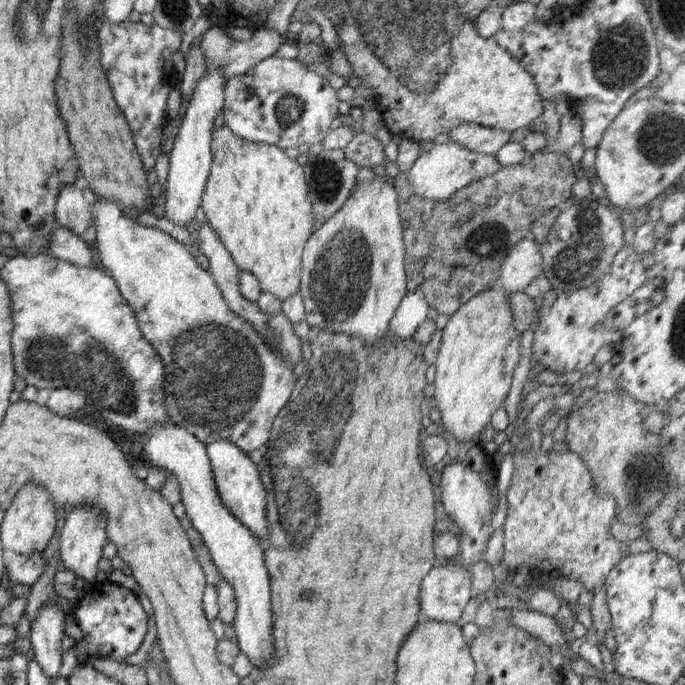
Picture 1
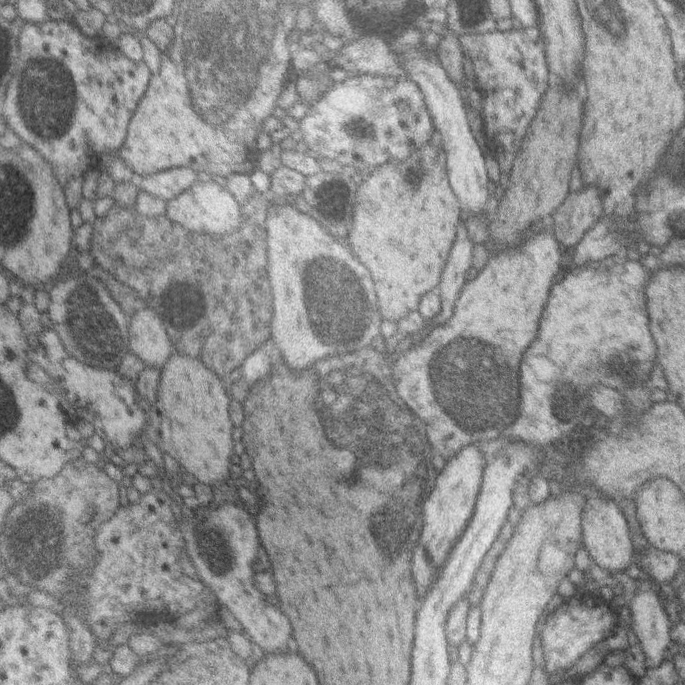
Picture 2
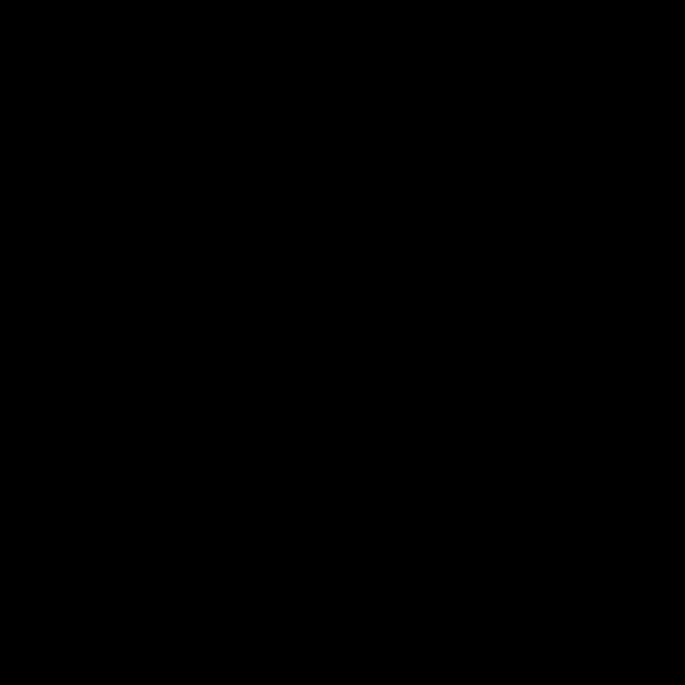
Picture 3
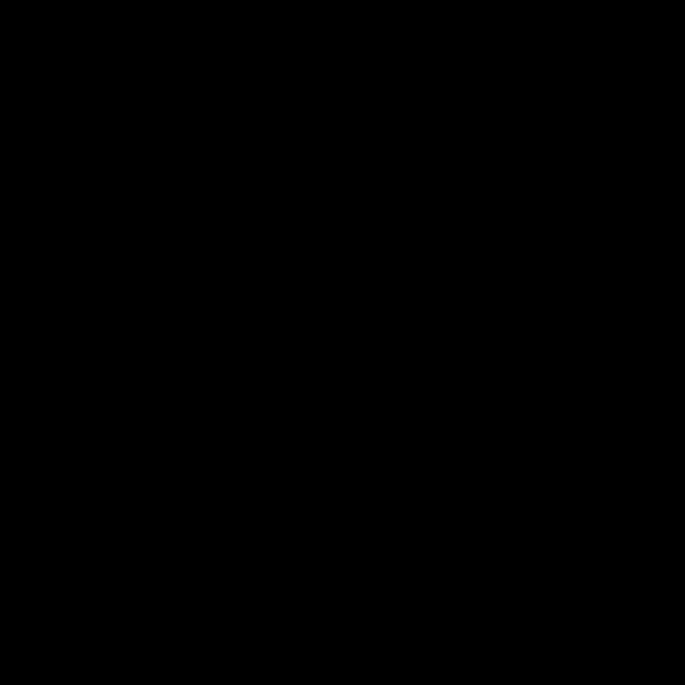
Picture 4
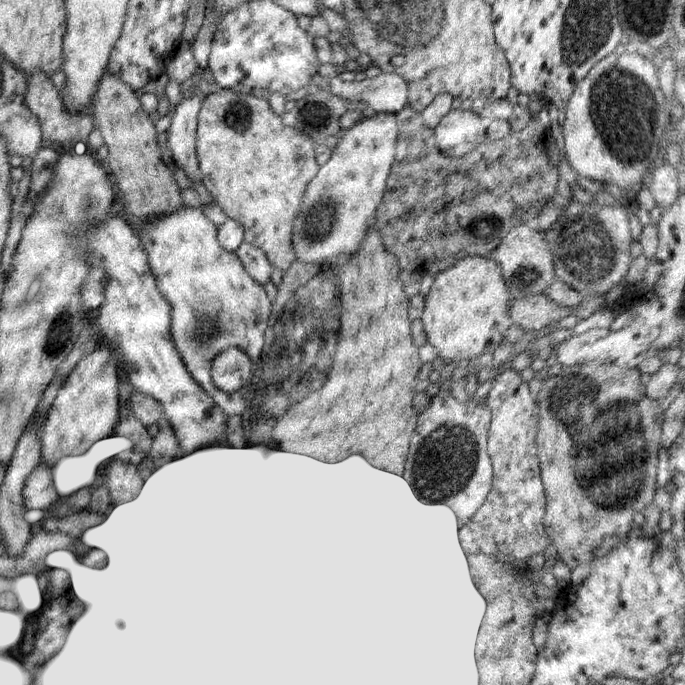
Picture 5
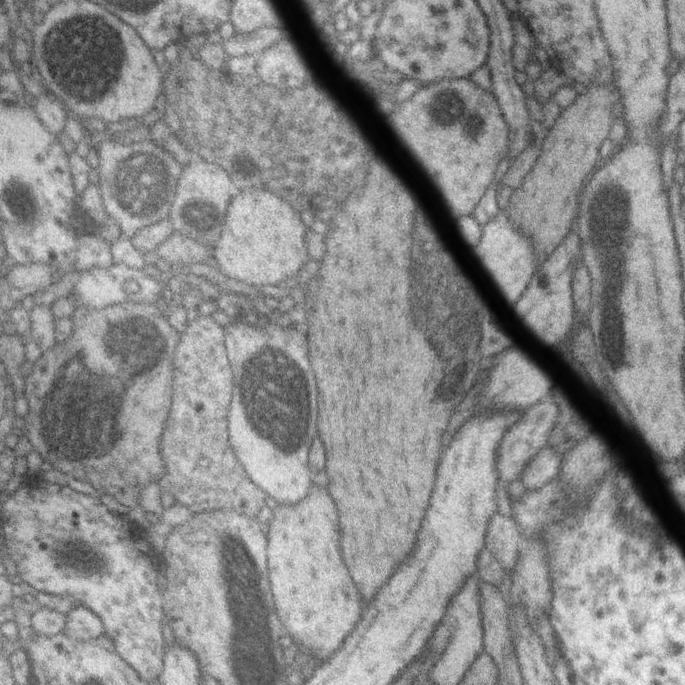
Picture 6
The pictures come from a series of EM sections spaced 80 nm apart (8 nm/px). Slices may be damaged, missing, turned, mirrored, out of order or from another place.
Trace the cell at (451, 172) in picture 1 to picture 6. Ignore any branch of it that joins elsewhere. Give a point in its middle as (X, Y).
(289, 63)

